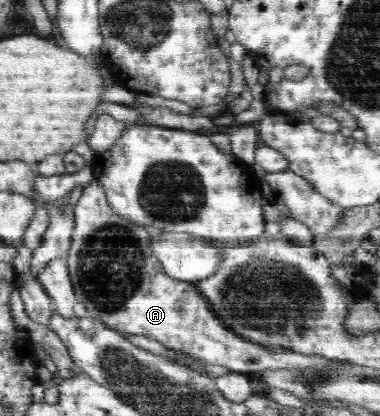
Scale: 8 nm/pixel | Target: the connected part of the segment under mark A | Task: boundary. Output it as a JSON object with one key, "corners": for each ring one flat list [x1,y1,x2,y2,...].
{"corners":[[98,180,84,187,73,215,67,267,77,300,94,320,100,320,121,334,143,334,166,348,247,375,260,370,315,368,320,372,332,372,336,368,336,361,318,355,288,350,274,354,226,330,220,318,214,318,210,303,199,293,196,282,174,280,162,270,162,265,152,255,152,235,141,224,112,210]]}

